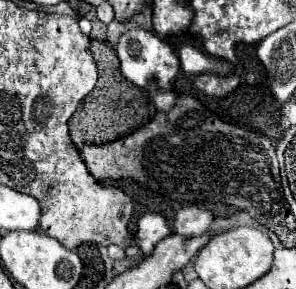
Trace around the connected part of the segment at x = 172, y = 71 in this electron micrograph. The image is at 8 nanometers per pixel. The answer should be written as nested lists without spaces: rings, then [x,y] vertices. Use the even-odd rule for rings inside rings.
[[[138,26],[132,28],[128,32],[124,32],[118,40],[116,46],[116,54],[120,58],[120,72],[124,74],[124,78],[128,78],[132,84],[136,86],[148,86],[150,80],[158,80],[158,84],[162,88],[172,88],[172,82],[178,74],[178,56],[174,54],[174,50],[170,48],[170,44],[166,44],[164,40],[160,40],[154,32]]]

